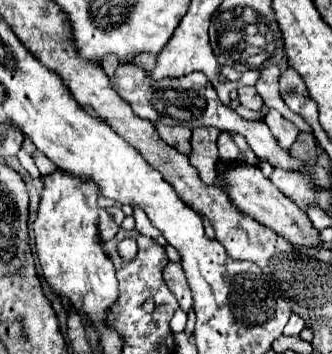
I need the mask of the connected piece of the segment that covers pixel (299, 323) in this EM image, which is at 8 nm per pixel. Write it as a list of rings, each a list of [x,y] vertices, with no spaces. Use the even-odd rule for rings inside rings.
[[[293,314],[291,318],[289,318],[289,322],[287,322],[287,326],[285,326],[285,336],[299,336],[299,332],[305,328],[305,320],[301,318],[301,316],[297,316],[297,314]]]

